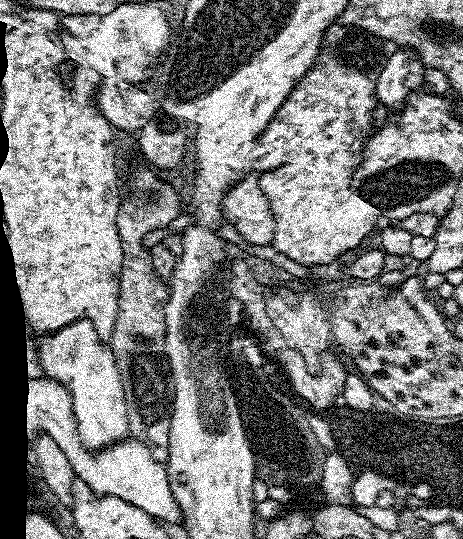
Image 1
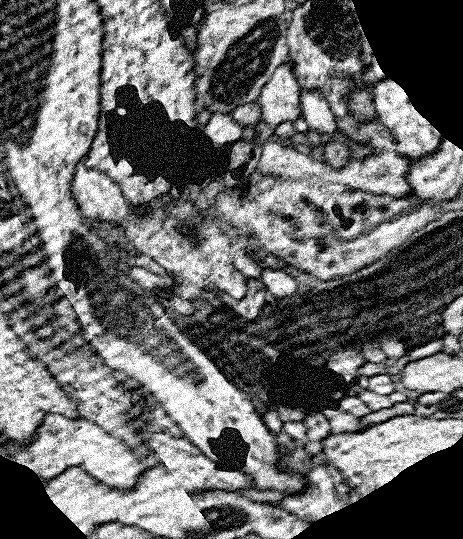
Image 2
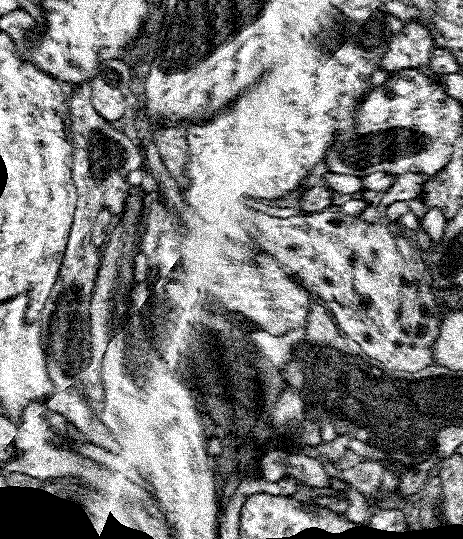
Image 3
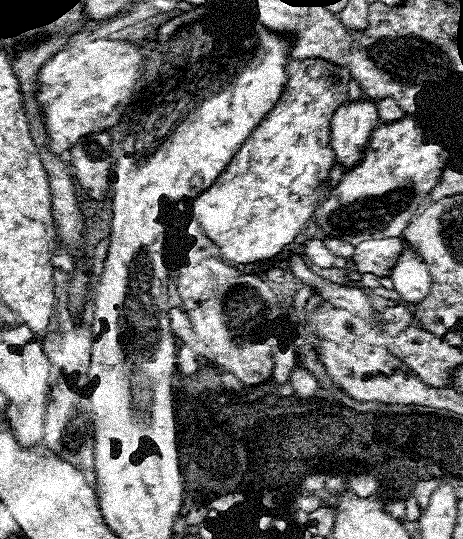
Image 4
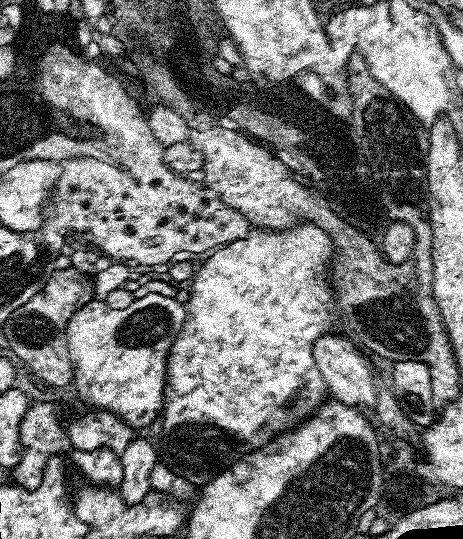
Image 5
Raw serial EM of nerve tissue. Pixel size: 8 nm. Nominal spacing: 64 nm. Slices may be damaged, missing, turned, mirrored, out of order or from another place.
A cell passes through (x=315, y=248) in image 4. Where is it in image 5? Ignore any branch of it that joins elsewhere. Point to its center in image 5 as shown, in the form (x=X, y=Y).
(x=155, y=286)

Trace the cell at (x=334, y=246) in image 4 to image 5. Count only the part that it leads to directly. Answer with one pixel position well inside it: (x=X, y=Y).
(x=119, y=299)

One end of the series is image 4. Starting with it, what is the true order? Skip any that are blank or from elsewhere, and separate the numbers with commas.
4, 2, 1, 3, 5

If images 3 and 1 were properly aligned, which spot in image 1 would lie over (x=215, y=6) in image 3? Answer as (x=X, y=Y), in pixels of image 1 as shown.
(x=235, y=23)

